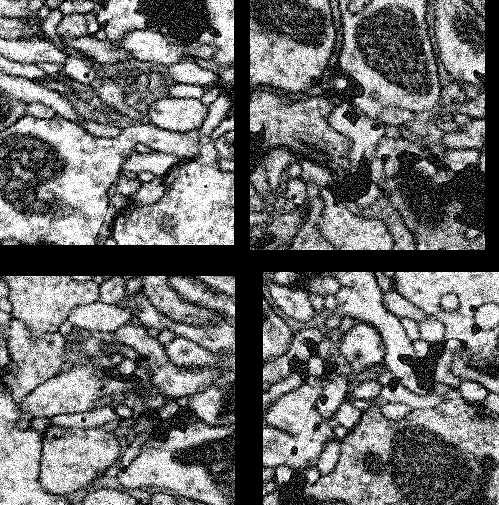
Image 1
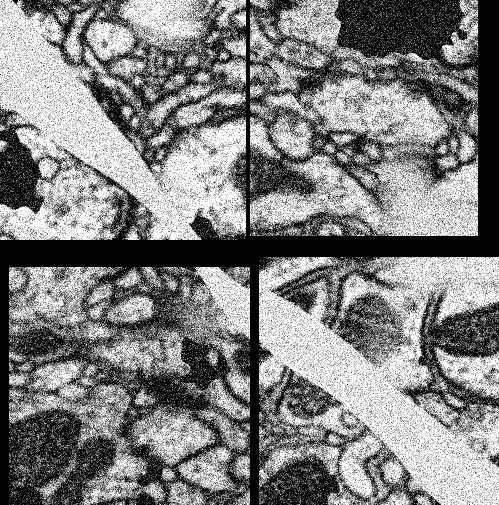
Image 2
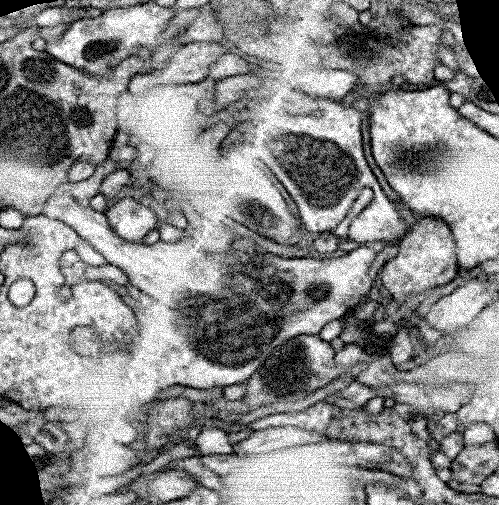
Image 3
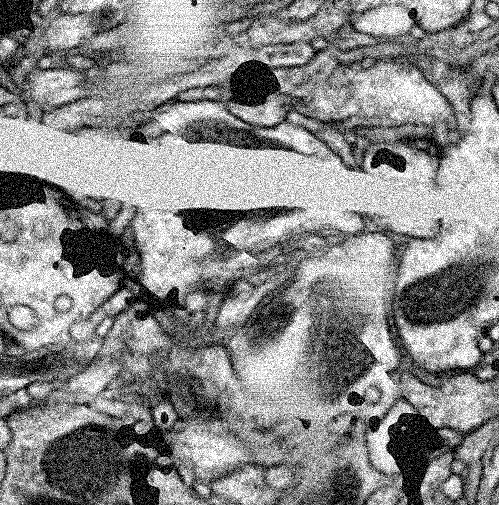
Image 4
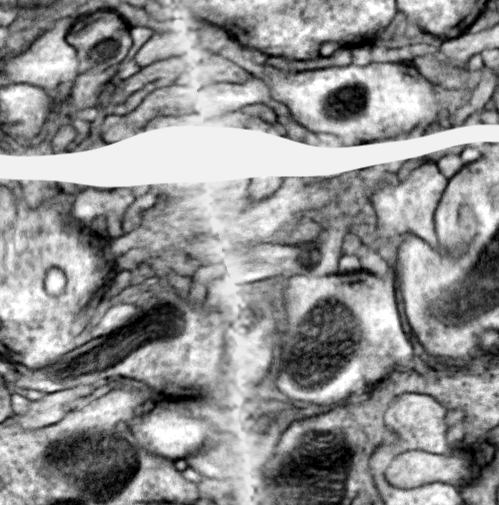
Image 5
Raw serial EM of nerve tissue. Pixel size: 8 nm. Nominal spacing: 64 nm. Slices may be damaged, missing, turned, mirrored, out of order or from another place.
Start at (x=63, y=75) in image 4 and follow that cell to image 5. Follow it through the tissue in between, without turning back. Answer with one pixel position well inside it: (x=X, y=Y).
(x=25, y=109)

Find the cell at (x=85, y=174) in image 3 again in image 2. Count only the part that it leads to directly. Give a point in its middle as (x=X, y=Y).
(x=72, y=391)

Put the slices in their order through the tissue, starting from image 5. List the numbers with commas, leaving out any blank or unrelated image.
5, 2, 4, 1, 3

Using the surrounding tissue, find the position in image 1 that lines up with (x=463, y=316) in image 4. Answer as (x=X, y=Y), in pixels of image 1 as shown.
(x=264, y=33)

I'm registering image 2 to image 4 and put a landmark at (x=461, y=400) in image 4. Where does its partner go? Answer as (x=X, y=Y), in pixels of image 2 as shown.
(x=487, y=428)

